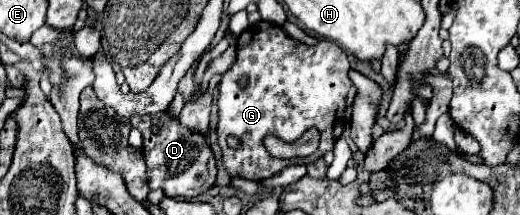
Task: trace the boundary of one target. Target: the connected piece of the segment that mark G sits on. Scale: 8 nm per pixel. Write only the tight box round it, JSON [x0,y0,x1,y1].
[218,22,352,180]

